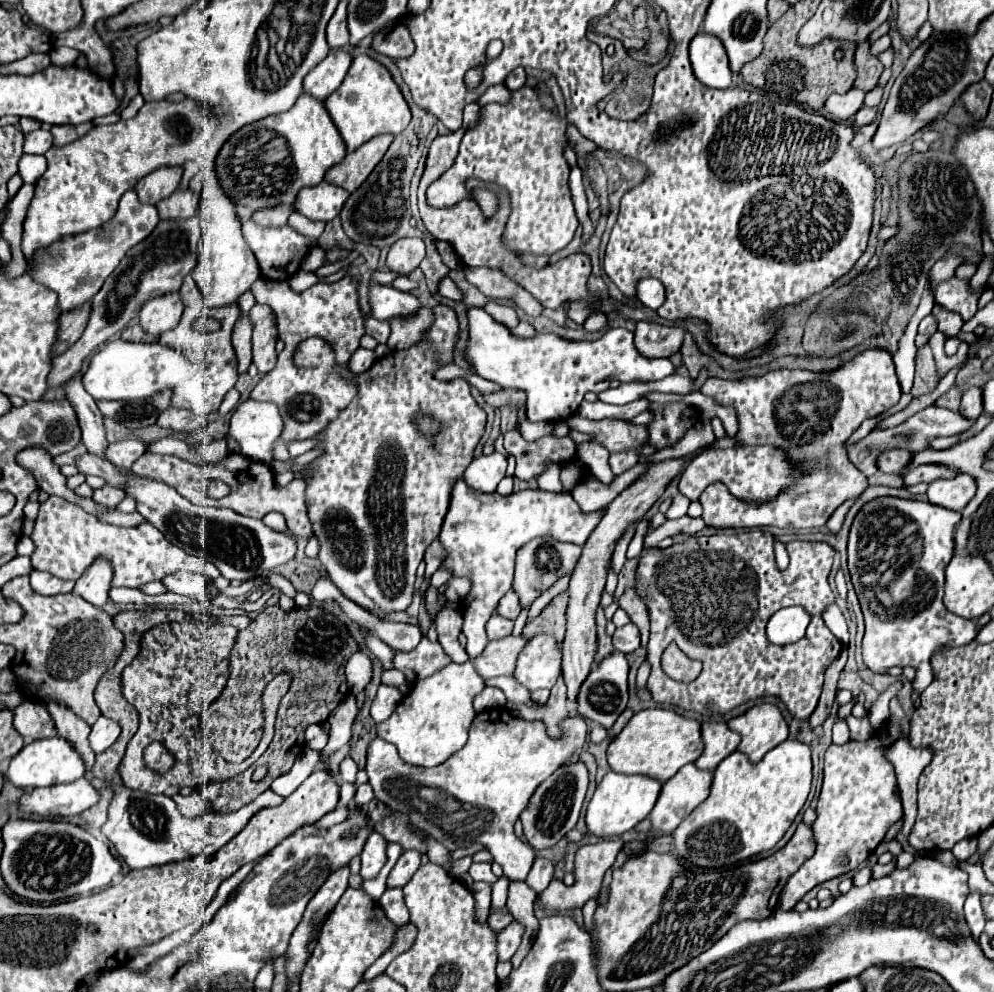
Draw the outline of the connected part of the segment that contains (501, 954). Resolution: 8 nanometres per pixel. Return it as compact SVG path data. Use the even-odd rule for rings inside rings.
M510 924L508 928L504 928L498 934L498 942L496 942L496 954L498 954L498 962L506 962L514 956L518 944L522 938L522 926L520 924Z

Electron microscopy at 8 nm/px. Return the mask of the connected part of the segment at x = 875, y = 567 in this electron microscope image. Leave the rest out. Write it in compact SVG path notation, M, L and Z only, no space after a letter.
M882 496L862 506L848 536L848 568L866 620L866 634L862 642L864 664L876 674L884 674L890 666L912 666L916 670L912 684L914 692L918 694L922 694L932 682L932 654L942 648L964 646L972 642L978 632L976 620L964 620L956 614L950 614L942 602L944 568L954 556L954 526L958 520L960 512L946 510L930 502Z

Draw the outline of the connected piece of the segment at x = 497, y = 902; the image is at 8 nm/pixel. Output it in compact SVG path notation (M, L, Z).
M502 876L492 886L492 910L500 910L506 904L506 892L508 892L508 878Z

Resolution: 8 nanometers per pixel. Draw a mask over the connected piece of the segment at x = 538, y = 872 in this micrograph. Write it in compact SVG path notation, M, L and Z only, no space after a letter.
M536 858L534 860L534 866L530 868L530 876L526 876L526 884L536 892L540 894L542 890L546 890L546 886L550 884L554 876L554 864L546 858Z

